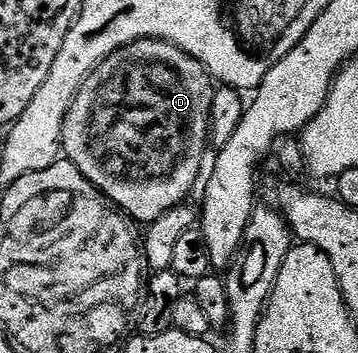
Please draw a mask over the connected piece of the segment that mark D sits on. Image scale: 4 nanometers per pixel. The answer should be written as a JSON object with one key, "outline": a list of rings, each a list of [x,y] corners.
{"outline":[[[138,38],[133,44],[123,46],[117,52],[109,55],[96,70],[91,71],[91,75],[88,78],[83,80],[81,88],[77,92],[77,96],[73,100],[69,112],[65,116],[62,153],[65,155],[66,161],[72,162],[81,172],[81,176],[85,176],[85,180],[93,183],[128,218],[134,220],[136,223],[143,222],[142,224],[155,222],[165,212],[184,205],[188,201],[187,197],[190,196],[191,189],[195,186],[195,181],[199,178],[199,173],[201,173],[200,178],[204,173],[203,157],[206,156],[207,150],[209,151],[211,105],[213,104],[213,96],[216,89],[216,83],[213,81],[211,75],[207,73],[207,69],[197,60],[193,60],[193,56],[189,56],[181,48],[177,48],[173,44],[162,42],[156,38]]]}

